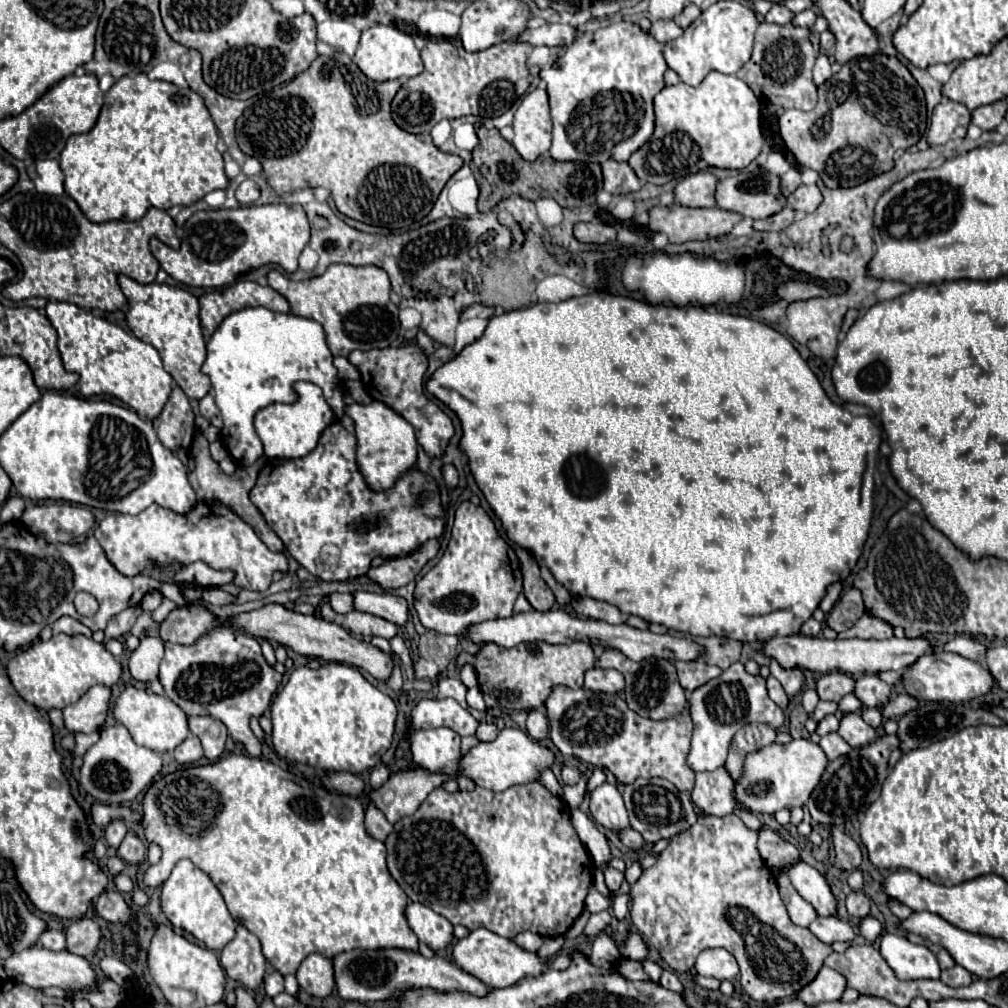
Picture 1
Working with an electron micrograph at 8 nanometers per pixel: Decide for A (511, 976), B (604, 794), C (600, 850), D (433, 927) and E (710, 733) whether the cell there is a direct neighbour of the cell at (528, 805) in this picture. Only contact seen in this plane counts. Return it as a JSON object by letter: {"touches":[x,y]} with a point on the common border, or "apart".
{"A":{"touches":[494,932]},"B":"apart","C":{"touches":[580,839]},"D":{"touches":[433,910]},"E":"apart"}

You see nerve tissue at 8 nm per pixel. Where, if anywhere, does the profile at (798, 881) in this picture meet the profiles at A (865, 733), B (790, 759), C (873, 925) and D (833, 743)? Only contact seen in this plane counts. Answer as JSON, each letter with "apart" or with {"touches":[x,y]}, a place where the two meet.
{"A":"apart","B":"apart","C":"apart","D":"apart"}

